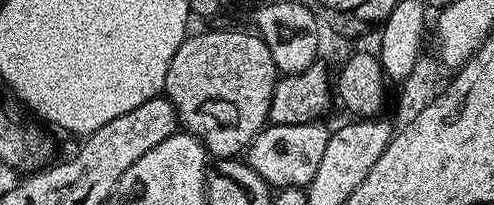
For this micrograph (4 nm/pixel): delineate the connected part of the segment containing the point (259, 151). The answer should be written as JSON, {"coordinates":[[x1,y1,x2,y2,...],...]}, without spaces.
{"coordinates":[[324,122,311,124,273,124,269,123,263,132,252,139,246,149,246,163,259,174,273,189,302,188,314,178,318,165,322,163,322,154,330,128]]}

